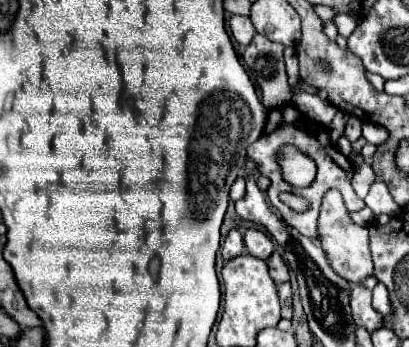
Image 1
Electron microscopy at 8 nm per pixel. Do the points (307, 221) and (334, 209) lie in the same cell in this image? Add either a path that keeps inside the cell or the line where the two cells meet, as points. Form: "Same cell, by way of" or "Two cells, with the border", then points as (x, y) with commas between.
Two cells, with the border (316, 240), (318, 216), (320, 215), (323, 197), (327, 194), (327, 191), (332, 190), (332, 188), (339, 190), (349, 212)

